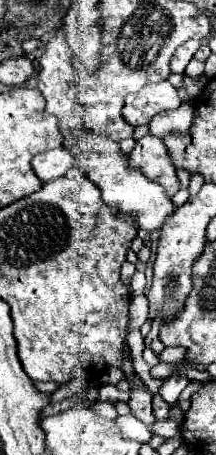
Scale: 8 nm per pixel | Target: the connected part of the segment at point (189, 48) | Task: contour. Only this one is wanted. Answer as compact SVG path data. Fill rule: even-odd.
M186 41L182 47L178 47L176 53L174 53L174 57L172 57L172 61L170 61L172 73L180 73L182 75L184 69L186 69L186 65L188 65L188 61L198 51L198 47L200 47L200 41Z

